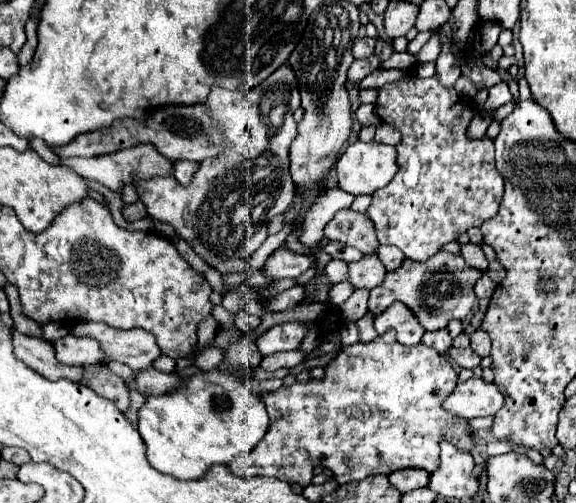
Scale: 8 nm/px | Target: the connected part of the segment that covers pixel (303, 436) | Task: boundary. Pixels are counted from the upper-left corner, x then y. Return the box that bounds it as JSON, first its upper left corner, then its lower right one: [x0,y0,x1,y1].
[229,330,473,486]

